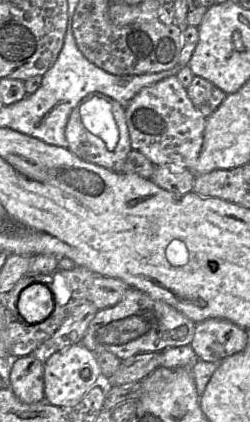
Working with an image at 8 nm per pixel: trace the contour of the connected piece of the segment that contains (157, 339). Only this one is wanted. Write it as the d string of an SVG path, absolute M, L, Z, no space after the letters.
M129 288L120 302L96 313L81 343L93 353L110 352L124 360L139 353L162 352L189 345L194 337L195 325L171 305Z

